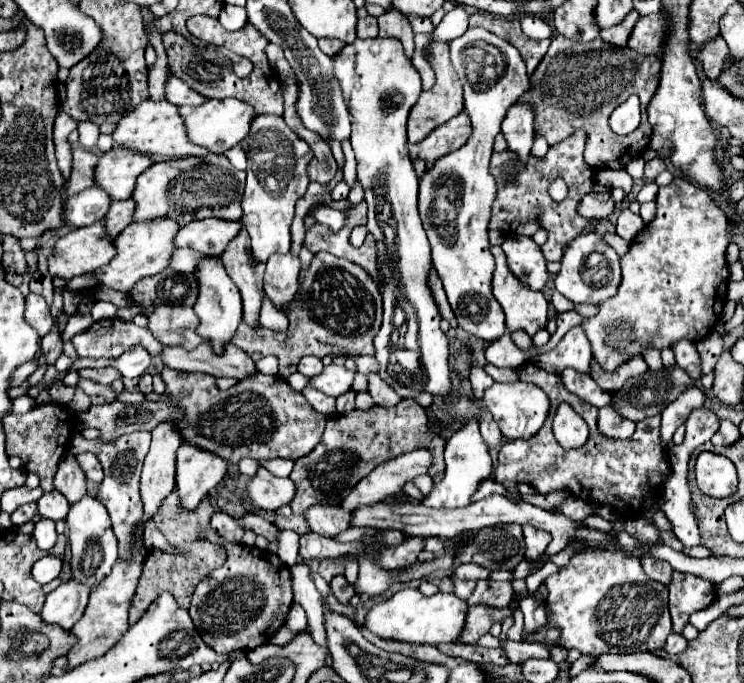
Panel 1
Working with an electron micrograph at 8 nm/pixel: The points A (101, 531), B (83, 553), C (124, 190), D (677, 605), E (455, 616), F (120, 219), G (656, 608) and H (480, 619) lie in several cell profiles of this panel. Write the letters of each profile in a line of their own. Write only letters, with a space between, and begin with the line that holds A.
A B
C
D
E
F
G
H

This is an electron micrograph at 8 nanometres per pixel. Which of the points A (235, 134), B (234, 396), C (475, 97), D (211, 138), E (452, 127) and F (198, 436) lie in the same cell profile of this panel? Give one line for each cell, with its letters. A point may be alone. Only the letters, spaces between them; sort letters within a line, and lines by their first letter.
A D
B F
C
E

